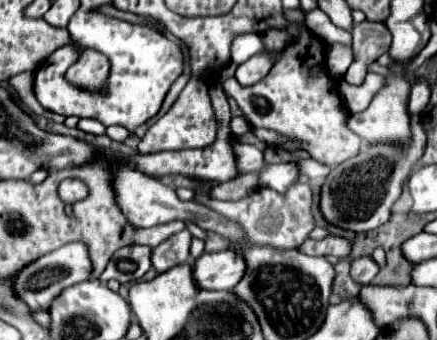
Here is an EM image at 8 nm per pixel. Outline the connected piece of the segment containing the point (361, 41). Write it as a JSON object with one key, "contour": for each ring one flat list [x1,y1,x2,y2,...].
{"contour":[[363,21,353,27,353,53,355,61,351,63,349,71,345,73,345,81,351,85,361,85,367,75,367,65,379,59,391,45,391,33,385,23]]}

